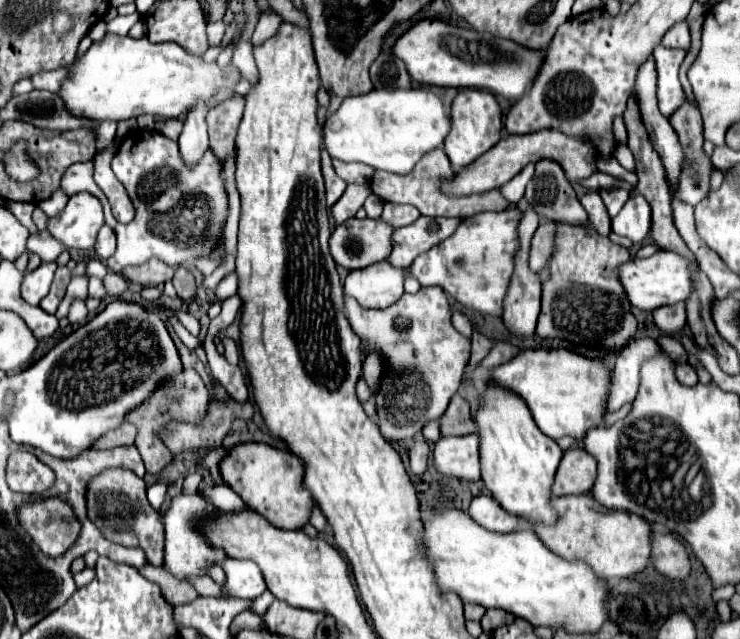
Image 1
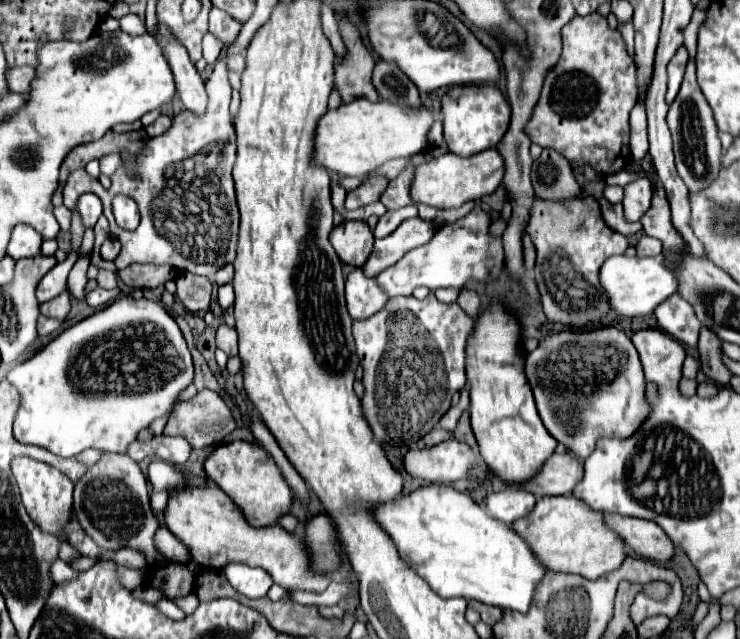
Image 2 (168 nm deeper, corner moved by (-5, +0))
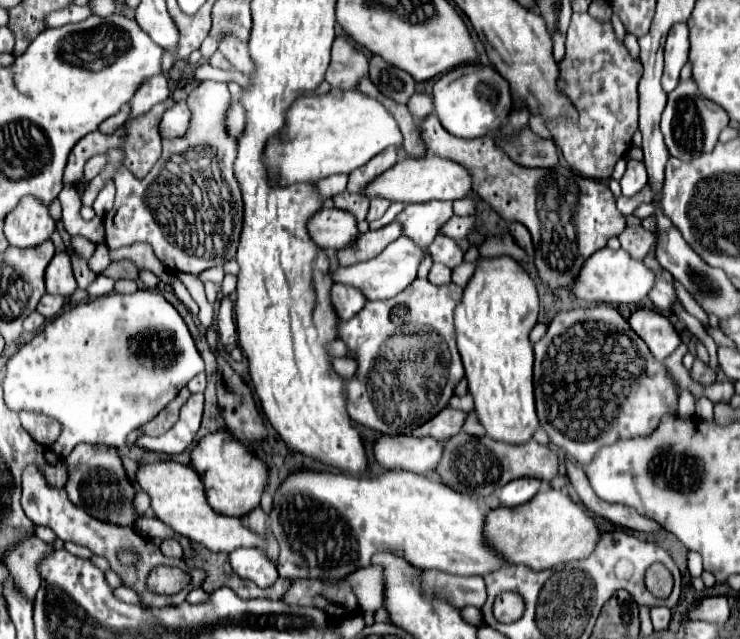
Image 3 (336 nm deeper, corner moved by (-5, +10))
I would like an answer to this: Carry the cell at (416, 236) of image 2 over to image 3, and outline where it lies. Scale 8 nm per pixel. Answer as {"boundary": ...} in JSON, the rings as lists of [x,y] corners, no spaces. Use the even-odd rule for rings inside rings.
{"boundary":[[[391,222],[389,226],[379,228],[379,230],[369,230],[359,236],[359,242],[355,242],[355,246],[339,250],[339,254],[337,254],[339,262],[341,262],[341,266],[351,266],[351,264],[371,260],[371,258],[379,256],[401,234],[403,234],[403,226],[399,222]]]}

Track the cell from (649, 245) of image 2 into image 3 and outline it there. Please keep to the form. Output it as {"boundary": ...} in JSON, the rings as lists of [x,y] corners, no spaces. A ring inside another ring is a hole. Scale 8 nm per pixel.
{"boundary":[[[629,226],[619,234],[619,240],[623,250],[635,254],[635,258],[645,258],[655,244],[655,234],[643,226]]]}

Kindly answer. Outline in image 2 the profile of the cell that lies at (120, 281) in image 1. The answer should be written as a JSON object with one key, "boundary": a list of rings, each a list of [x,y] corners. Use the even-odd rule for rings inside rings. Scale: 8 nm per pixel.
{"boundary":[[[99,270],[99,274],[97,274],[97,284],[99,284],[101,288],[111,290],[111,288],[117,288],[117,286],[119,286],[119,278],[117,278],[117,274],[115,274],[115,272]]]}

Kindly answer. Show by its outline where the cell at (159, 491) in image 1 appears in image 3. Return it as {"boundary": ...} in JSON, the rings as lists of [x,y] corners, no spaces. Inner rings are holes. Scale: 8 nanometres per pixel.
{"boundary":[[[137,290],[135,294],[107,294],[101,298],[95,298],[93,302],[87,304],[79,304],[73,310],[66,310],[55,318],[51,324],[47,324],[45,330],[41,330],[39,334],[35,334],[35,338],[31,342],[27,342],[9,362],[7,362],[7,374],[3,380],[3,390],[5,390],[5,404],[9,406],[9,410],[13,412],[33,412],[33,414],[41,414],[47,418],[53,418],[61,424],[61,436],[57,438],[57,442],[51,446],[57,454],[69,456],[69,452],[81,444],[105,444],[105,446],[113,446],[113,448],[127,448],[127,436],[129,432],[133,432],[137,426],[143,426],[147,422],[151,422],[177,394],[179,390],[195,376],[203,372],[203,358],[199,356],[195,342],[189,334],[187,324],[183,322],[183,318],[179,316],[179,312],[165,300],[165,296],[161,296],[159,292],[153,290]]]}

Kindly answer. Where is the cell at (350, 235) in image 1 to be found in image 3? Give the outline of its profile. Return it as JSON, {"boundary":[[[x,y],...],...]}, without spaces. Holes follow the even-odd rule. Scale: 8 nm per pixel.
{"boundary":[[[339,208],[319,210],[307,228],[311,230],[311,238],[315,238],[315,244],[323,246],[325,250],[341,250],[353,246],[359,238],[357,220],[351,216],[351,212]]]}

